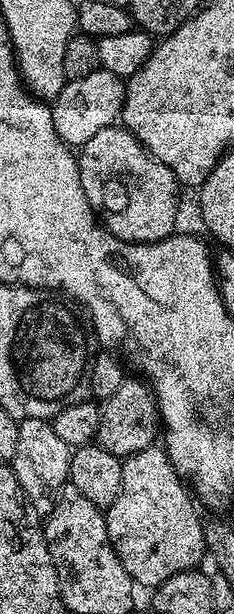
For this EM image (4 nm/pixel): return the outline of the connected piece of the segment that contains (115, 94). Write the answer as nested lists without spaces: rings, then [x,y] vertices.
[[[99,68],[83,78],[69,79],[52,102],[56,132],[67,146],[81,148],[98,130],[113,126],[121,119],[125,100],[126,82],[107,70]]]

